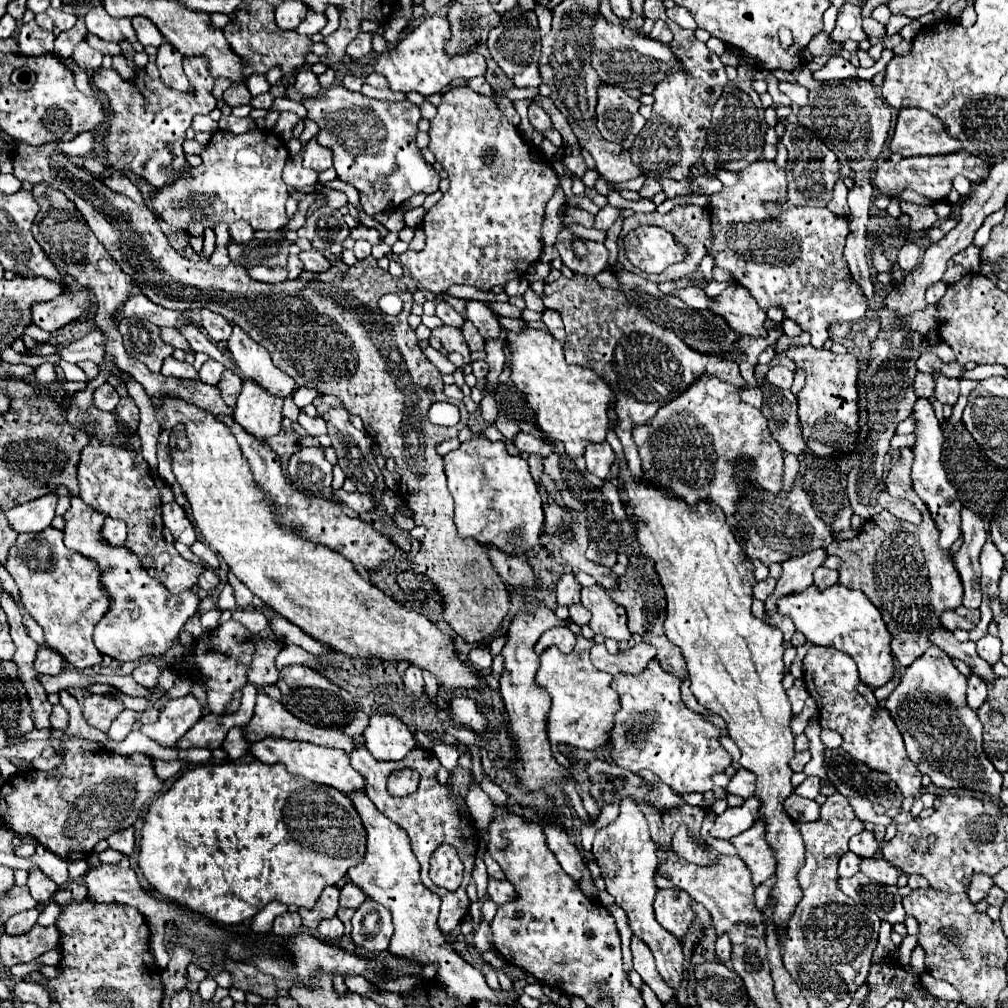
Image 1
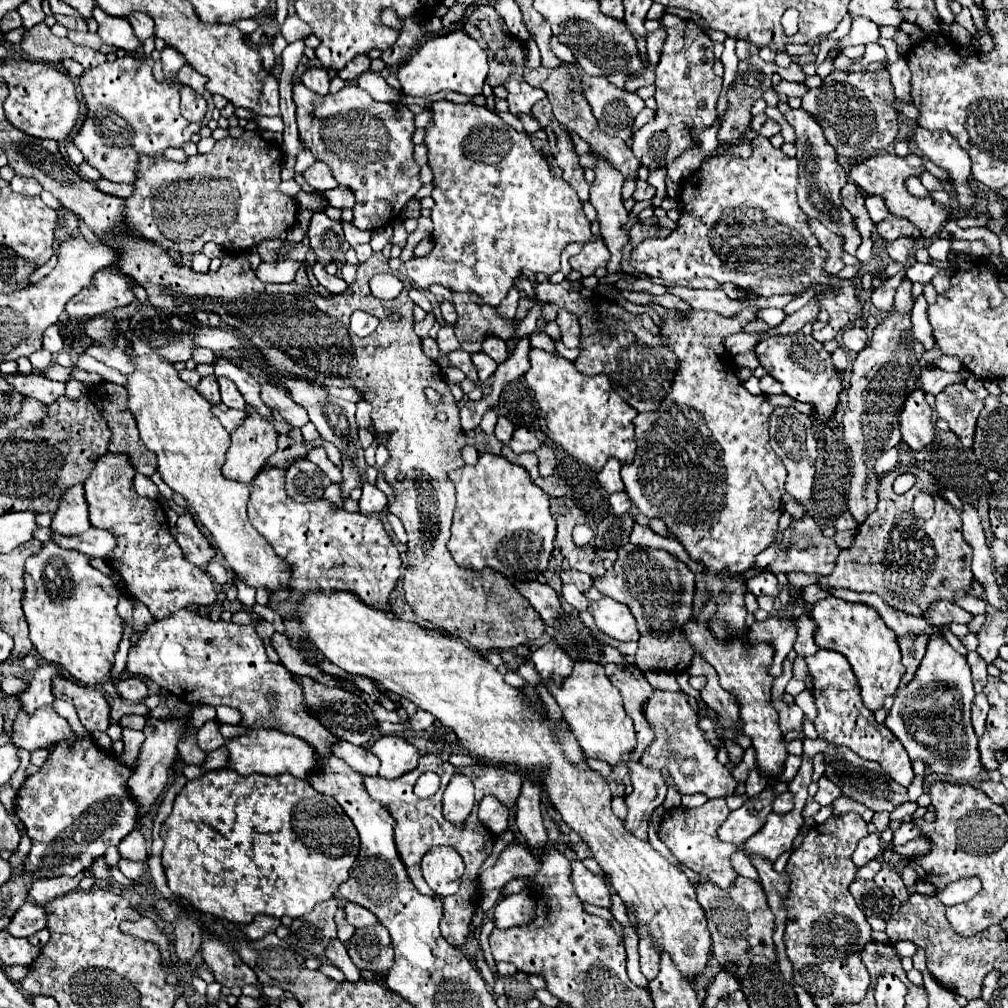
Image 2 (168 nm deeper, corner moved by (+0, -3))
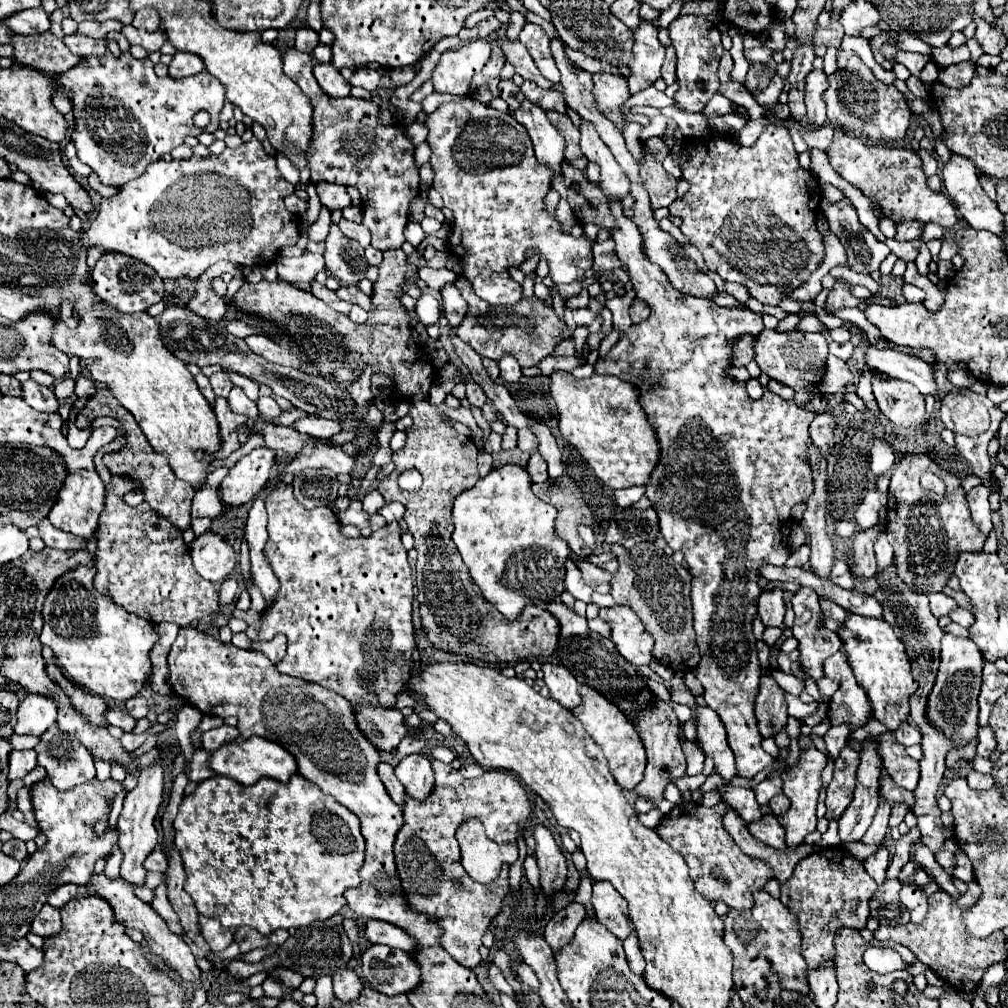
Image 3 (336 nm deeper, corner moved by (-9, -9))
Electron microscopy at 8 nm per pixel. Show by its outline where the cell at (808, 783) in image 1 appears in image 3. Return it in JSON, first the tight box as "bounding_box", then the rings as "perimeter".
{"bounding_box":[824,725,850,757],"perimeter":[[[838,725],[838,727],[828,729],[828,733],[824,735],[824,743],[826,743],[826,749],[832,757],[836,757],[840,753],[840,749],[846,745],[848,735],[850,735],[850,729],[846,729],[846,725]]]}

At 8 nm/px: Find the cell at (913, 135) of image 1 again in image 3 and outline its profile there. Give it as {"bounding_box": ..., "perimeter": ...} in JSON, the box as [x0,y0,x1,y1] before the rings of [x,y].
{"bounding_box":[942,155,1004,235],"perimeter":[[[952,155],[952,159],[944,165],[942,181],[944,181],[948,197],[954,201],[958,213],[968,221],[968,225],[972,229],[986,229],[994,235],[1004,233],[1004,215],[998,211],[998,205],[980,187],[980,181],[978,181],[978,175],[976,175],[976,165],[970,163],[970,159],[960,157],[960,155]]]}

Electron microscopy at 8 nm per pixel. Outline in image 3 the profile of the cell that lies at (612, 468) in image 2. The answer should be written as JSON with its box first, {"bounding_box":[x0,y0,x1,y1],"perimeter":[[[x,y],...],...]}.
{"bounding_box":[614,487,644,507],"perimeter":[[[630,487],[630,489],[622,489],[622,491],[616,491],[614,497],[616,497],[616,503],[620,507],[630,507],[634,505],[636,501],[640,501],[640,497],[644,495],[644,487]]]}

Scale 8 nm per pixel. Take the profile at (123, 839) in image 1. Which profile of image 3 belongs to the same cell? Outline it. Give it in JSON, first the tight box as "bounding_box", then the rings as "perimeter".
{"bounding_box":[144,849,168,873],"perimeter":[[[156,849],[156,851],[150,853],[150,857],[146,857],[144,867],[146,867],[146,871],[164,873],[164,871],[168,869],[168,859],[166,859],[166,855],[164,855],[160,849]]]}

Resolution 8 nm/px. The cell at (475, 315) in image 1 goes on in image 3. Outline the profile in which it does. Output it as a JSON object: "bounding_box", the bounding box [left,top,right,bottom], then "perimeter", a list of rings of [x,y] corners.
{"bounding_box":[498,357,522,383],"perimeter":[[[504,357],[498,361],[500,365],[500,379],[504,383],[516,383],[520,377],[522,377],[522,369],[518,365],[518,361],[514,361],[514,357]]]}

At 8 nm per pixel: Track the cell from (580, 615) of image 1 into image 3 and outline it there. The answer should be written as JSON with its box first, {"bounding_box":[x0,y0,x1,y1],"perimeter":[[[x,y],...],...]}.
{"bounding_box":[564,559,592,603],"perimeter":[[[572,559],[566,561],[566,577],[564,577],[564,583],[566,583],[566,591],[570,591],[576,599],[580,599],[584,603],[590,603],[592,589],[584,583],[582,573],[580,573],[580,569],[576,567],[576,563]]]}

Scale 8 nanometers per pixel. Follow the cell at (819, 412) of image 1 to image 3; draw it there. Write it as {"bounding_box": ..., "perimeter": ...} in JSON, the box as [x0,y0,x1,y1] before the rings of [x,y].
{"bounding_box":[754,329,828,391],"perimeter":[[[762,329],[754,345],[756,363],[758,367],[772,379],[792,387],[794,391],[808,389],[816,391],[816,383],[824,375],[826,357],[828,357],[828,343],[820,333],[802,333],[802,331],[776,331],[776,329]]]}

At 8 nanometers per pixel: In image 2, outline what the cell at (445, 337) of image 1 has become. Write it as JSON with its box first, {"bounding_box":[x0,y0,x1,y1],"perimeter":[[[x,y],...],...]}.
{"bounding_box":[447,349,477,381],"perimeter":[[[457,349],[457,351],[451,351],[447,357],[449,357],[449,361],[451,361],[453,367],[459,367],[469,379],[477,381],[477,371],[475,371],[475,367],[473,367],[473,363],[471,363],[471,355],[469,355],[469,353]]]}

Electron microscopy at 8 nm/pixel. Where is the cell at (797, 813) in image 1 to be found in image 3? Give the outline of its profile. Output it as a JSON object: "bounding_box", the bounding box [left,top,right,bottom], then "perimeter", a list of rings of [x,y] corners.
{"bounding_box":[768,795,790,815],"perimeter":[[[778,795],[778,797],[774,797],[774,801],[768,803],[768,807],[770,807],[770,811],[772,811],[774,815],[782,815],[782,813],[790,807],[790,801],[788,801],[786,795]]]}

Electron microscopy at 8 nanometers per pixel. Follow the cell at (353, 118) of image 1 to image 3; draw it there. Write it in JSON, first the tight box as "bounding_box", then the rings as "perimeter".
{"bounding_box":[282,47,418,251],"perimeter":[[[294,47],[284,49],[282,53],[284,61],[284,73],[296,81],[296,85],[310,97],[314,105],[314,139],[310,147],[310,179],[314,183],[328,181],[328,183],[340,183],[340,185],[352,185],[362,195],[362,209],[364,209],[364,225],[372,233],[372,247],[386,251],[390,247],[402,247],[404,239],[404,227],[408,223],[408,205],[418,195],[418,167],[414,163],[414,145],[404,135],[404,127],[400,123],[396,125],[382,125],[378,121],[378,103],[376,101],[364,101],[356,97],[346,99],[332,99],[322,93],[320,85],[316,83],[312,75],[312,57],[310,53],[302,53]]]}

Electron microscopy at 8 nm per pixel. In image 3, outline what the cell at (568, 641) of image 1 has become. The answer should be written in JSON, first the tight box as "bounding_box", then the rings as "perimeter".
{"bounding_box":[542,663,580,709],"perimeter":[[[544,663],[542,671],[544,671],[544,683],[548,685],[550,697],[554,701],[558,701],[566,709],[574,709],[576,705],[580,705],[578,681],[566,667]]]}

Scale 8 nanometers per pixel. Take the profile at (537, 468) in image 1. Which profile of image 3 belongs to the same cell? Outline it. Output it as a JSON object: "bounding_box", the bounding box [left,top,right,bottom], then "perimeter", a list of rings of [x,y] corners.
{"bounding_box":[526,453,548,483],"perimeter":[[[536,453],[530,457],[528,465],[526,465],[526,471],[530,473],[530,479],[532,483],[540,483],[540,481],[546,481],[548,479],[548,471],[546,471],[546,461]]]}

